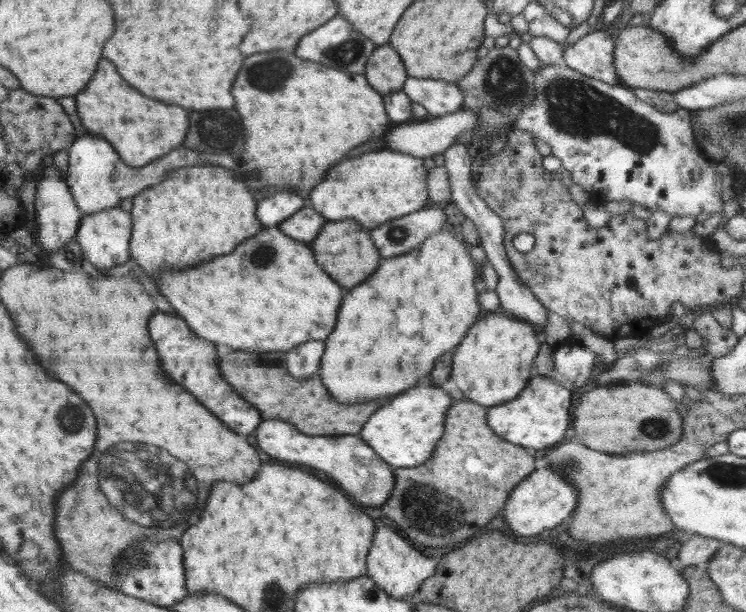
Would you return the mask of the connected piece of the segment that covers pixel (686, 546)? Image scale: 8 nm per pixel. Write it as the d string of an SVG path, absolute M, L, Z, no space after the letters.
M694 536L692 540L684 540L679 548L678 558L672 561L673 566L680 572L690 565L706 567L709 560L718 551L722 542L706 536Z

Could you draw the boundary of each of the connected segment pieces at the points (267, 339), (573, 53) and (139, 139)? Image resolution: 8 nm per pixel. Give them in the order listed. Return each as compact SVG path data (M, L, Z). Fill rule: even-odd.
M266 228L260 234L244 240L234 252L216 256L198 264L192 270L164 269L154 278L162 296L172 305L178 317L204 340L230 344L234 350L292 350L294 346L312 340L324 340L334 330L342 288L314 262L308 246L284 236L278 228Z
M602 27L582 36L572 44L564 45L563 63L586 76L618 85L614 68L615 28Z
M100 60L94 78L75 96L77 113L87 134L100 134L120 154L123 164L142 169L178 148L188 134L188 110L152 100L120 78L110 60Z

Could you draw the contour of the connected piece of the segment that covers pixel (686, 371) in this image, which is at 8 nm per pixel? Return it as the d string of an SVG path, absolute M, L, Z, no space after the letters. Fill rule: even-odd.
M678 346L666 364L666 376L668 379L680 381L700 391L709 390L712 384L711 365L715 356L706 353L696 355L693 350L687 347Z

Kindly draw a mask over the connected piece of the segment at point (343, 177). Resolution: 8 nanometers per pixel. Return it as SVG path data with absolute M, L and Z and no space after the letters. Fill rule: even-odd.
M381 149L350 158L328 170L324 182L310 192L310 204L326 220L354 218L364 228L376 228L388 220L406 216L425 207L428 202L427 176L423 158Z

